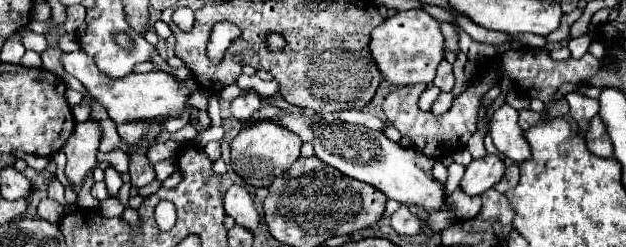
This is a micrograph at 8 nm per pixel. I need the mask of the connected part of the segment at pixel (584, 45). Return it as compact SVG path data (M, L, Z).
M585 34L585 36L581 36L581 38L575 38L575 40L569 40L569 44L567 44L567 48L571 50L571 58L575 58L575 60L579 60L585 52L587 52L587 48L589 48L589 44L591 44L591 38Z

